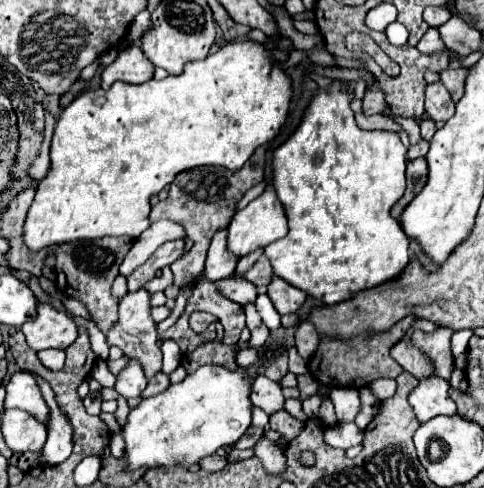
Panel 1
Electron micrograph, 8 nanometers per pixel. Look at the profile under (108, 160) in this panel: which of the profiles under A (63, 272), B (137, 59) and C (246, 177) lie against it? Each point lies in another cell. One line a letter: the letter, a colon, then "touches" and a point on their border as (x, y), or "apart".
A: touches (96, 237)
B: touches (126, 83)
C: touches (218, 165)

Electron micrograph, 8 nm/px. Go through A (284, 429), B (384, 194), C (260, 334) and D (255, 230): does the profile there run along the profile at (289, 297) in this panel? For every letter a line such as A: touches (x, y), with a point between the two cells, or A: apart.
A: apart
B: touches (290, 284)
C: apart
D: apart

